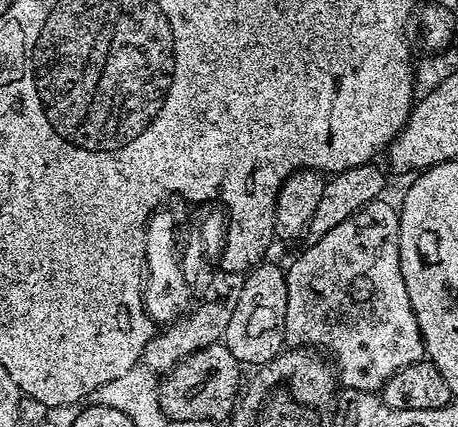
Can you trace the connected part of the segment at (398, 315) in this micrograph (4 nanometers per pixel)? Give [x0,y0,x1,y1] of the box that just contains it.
[285,198,426,392]

